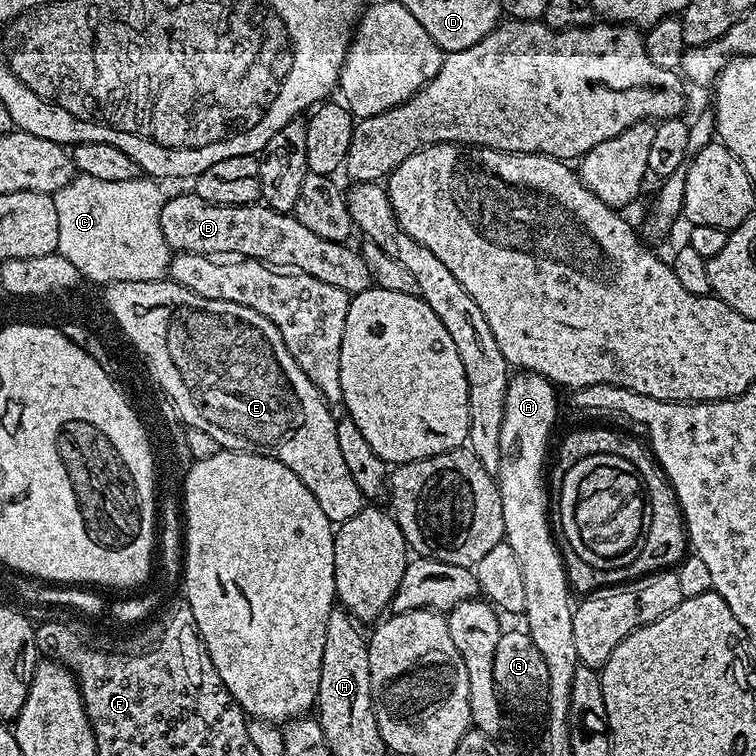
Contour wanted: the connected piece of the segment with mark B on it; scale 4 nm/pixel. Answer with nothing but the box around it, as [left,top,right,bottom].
[160,190,374,297]

